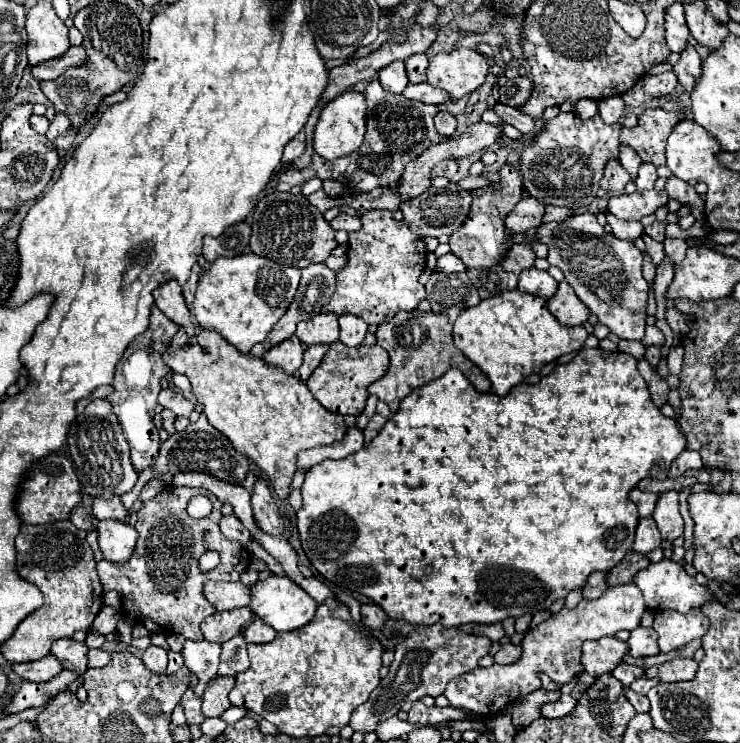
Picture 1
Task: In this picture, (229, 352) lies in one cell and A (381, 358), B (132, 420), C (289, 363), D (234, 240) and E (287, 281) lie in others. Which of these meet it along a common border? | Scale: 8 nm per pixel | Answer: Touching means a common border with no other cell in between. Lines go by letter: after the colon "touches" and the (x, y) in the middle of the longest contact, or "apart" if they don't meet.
A: touches (321, 403)
B: touches (165, 350)
C: touches (277, 366)
D: apart
E: touches (223, 338)

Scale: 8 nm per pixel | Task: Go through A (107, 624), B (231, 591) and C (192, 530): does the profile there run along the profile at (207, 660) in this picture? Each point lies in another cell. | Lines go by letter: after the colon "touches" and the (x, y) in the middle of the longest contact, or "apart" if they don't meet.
A: apart
B: apart
C: touches (193, 640)

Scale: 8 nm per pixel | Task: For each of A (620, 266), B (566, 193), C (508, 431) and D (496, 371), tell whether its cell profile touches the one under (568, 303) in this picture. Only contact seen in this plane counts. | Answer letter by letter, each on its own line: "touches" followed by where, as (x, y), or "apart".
A: touches (577, 295)
B: apart
C: apart
D: touches (557, 318)

